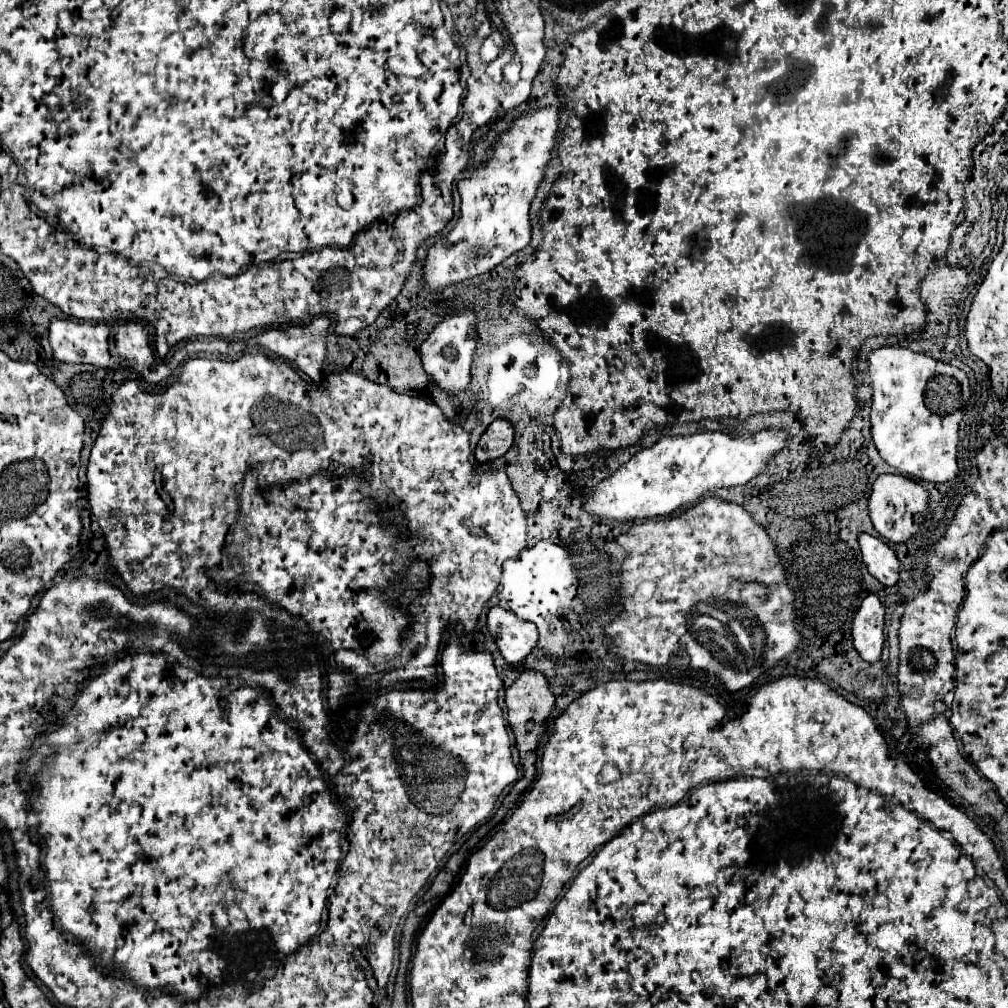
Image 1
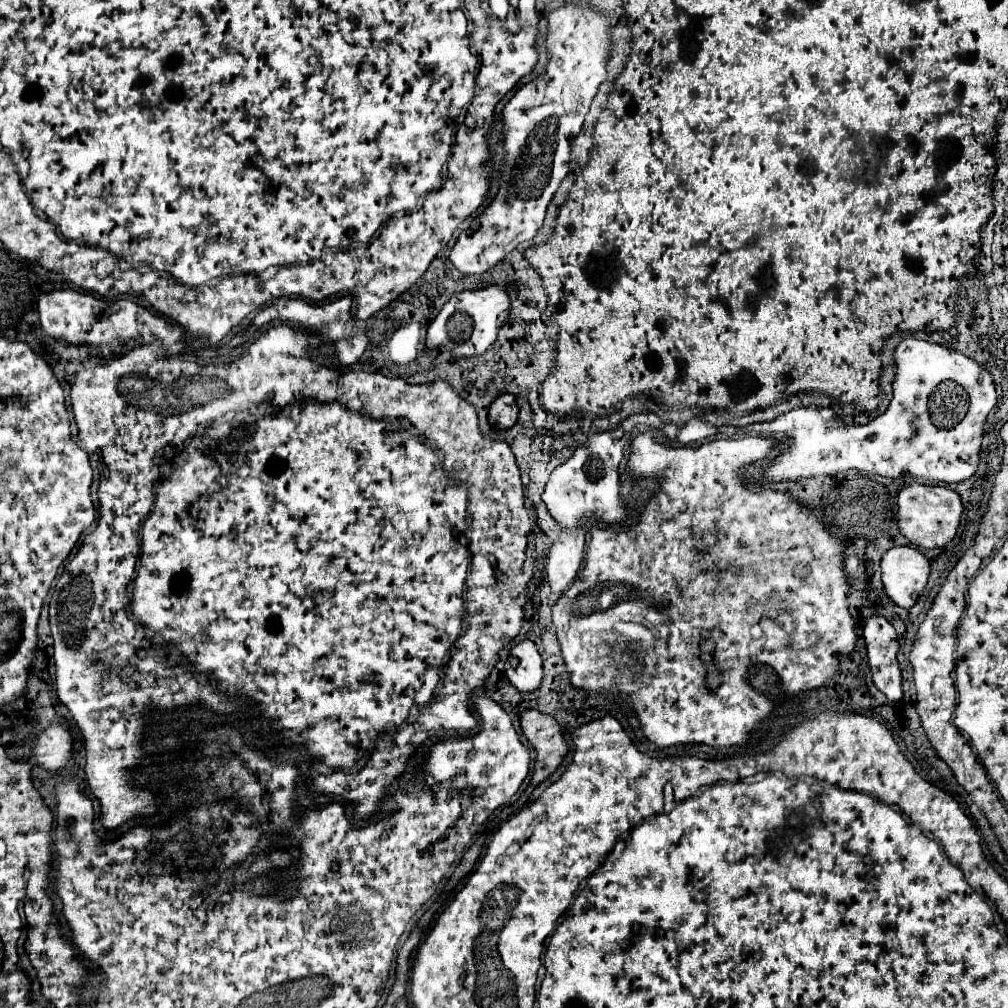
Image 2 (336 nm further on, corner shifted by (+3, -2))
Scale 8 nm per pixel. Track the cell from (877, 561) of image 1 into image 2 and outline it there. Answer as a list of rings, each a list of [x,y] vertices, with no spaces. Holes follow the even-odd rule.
[[[892,547],[882,555],[880,567],[886,595],[900,607],[912,607],[926,587],[928,559],[914,547]]]

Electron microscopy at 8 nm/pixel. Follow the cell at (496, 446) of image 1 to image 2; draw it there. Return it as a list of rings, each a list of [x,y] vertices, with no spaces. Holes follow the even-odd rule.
[[[500,395],[498,399],[494,399],[494,403],[490,405],[490,413],[488,413],[490,425],[496,427],[498,431],[506,431],[510,429],[516,419],[518,419],[518,407],[516,407],[516,397],[514,395]]]

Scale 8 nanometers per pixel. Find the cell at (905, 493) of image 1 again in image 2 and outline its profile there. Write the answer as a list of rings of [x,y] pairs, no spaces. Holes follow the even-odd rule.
[[[912,483],[900,489],[898,493],[898,529],[914,547],[934,549],[946,545],[948,541],[954,539],[960,517],[962,517],[960,495],[948,487]]]

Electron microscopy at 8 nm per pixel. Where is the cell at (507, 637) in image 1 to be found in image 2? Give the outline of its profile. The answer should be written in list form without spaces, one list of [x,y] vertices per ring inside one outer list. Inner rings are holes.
[[[526,639],[510,649],[506,659],[506,677],[522,693],[538,689],[542,681],[542,657],[534,641]]]

